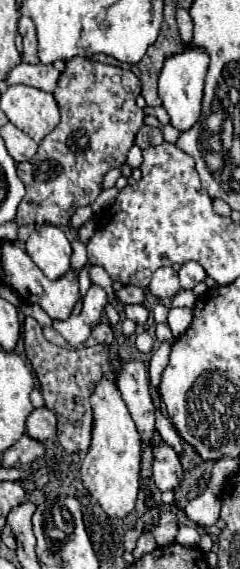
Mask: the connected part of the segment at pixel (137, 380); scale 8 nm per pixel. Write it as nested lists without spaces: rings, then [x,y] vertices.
[[[130,359],[122,365],[118,373],[118,389],[122,399],[142,433],[142,485],[150,485],[150,467],[152,467],[152,433],[154,433],[154,403],[150,399],[150,383],[148,383],[148,369],[140,359]]]

